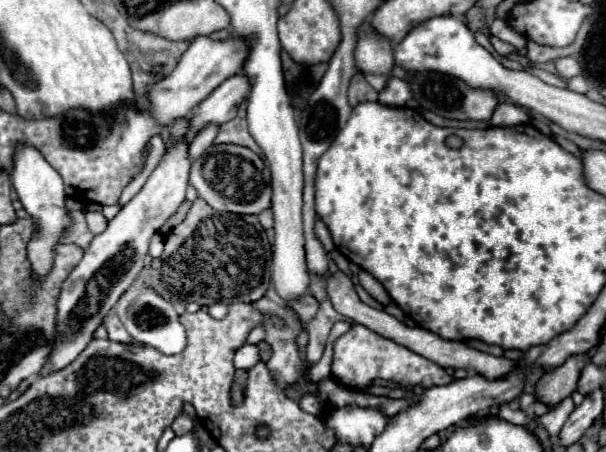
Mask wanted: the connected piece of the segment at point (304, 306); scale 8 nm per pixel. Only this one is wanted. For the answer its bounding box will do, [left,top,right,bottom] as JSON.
[288,294,320,330]

